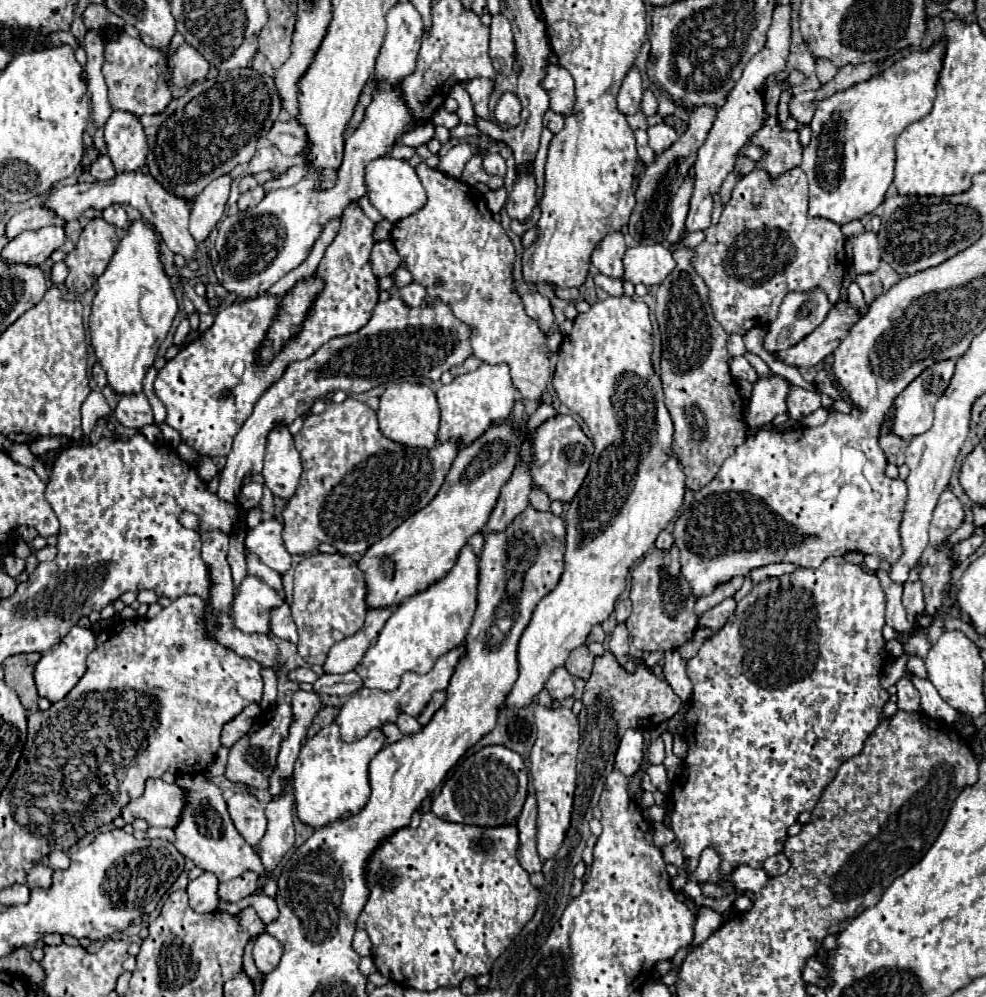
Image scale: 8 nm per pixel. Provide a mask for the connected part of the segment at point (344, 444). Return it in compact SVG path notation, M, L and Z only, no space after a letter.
M349 396L345 402L341 402L341 404L327 402L325 412L323 412L323 414L309 414L309 416L305 418L303 428L295 434L295 446L297 446L297 450L299 450L299 454L301 454L303 474L301 474L301 480L299 480L299 486L297 486L295 494L293 494L293 496L285 502L285 506L283 506L283 544L285 544L287 552L289 552L289 554L307 556L307 554L317 552L317 546L319 546L321 542L327 542L327 544L335 546L341 554L363 554L369 546L373 546L377 540L389 536L401 522L405 522L409 516L413 516L417 510L425 508L425 506L435 498L435 494L439 492L439 488L441 488L441 484L443 484L443 480L445 480L445 476L447 476L447 472L449 472L449 468L451 468L451 462L455 460L455 456L457 456L457 452L459 452L459 442L461 442L461 440L453 438L453 440L447 440L447 442L443 442L443 444L437 444L437 446L431 448L431 450L407 448L407 446L397 444L397 442L393 442L393 440L389 440L389 438L385 438L385 436L381 434L381 430L379 430L379 426L377 426L377 414L375 414L375 410L371 410L367 404L363 404L363 402L359 402L359 400L351 398L351 396Z

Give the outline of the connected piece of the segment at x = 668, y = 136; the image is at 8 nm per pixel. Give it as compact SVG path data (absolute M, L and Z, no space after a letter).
M661 122L657 126L651 126L647 130L647 134L649 134L649 146L653 148L655 154L661 154L665 148L669 148L679 138L677 132L671 126L667 126L665 122Z

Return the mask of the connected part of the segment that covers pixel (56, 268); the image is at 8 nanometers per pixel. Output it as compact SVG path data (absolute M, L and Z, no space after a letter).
M55 262L53 268L51 268L51 274L49 274L49 280L53 284L63 284L65 278L67 278L67 266L65 266L65 262Z

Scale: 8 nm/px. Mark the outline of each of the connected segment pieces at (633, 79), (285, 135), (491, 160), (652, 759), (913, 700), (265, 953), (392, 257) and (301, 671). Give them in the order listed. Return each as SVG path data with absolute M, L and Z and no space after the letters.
M631 68L629 74L625 76L621 90L617 94L617 110L621 114L635 114L641 106L641 96L643 96L643 86L641 86L641 74L637 68Z
M287 118L287 122L275 122L273 128L269 130L267 138L283 152L289 156L299 156L303 148L307 146L307 134L297 120Z
M487 154L483 158L483 170L493 176L505 176L505 160L499 154Z
M657 738L649 744L647 748L647 760L649 764L661 764L665 760L665 746L663 746L663 740Z
M903 676L897 682L897 698L899 698L897 706L901 710L905 710L905 712L917 712L919 710L919 692L907 676Z
M267 932L259 934L257 940L255 940L255 946L253 946L253 960L255 960L255 966L263 972L263 974L269 974L281 960L281 944Z
M389 240L375 242L375 246L371 250L371 268L373 268L373 274L377 278L389 276L389 274L395 272L397 266L399 266L399 256L395 252L395 246Z
M295 668L295 670L291 670L291 672L287 672L287 680L291 680L291 682L315 682L319 676L313 672L313 670L309 670L309 668Z

